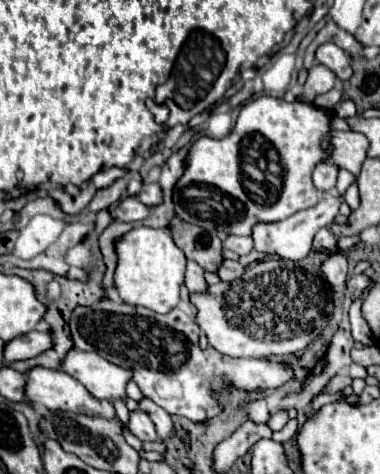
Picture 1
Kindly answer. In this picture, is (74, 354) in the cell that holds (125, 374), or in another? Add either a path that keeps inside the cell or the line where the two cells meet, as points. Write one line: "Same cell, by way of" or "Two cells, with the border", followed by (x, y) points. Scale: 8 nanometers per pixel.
Same cell, by way of (96, 377)

